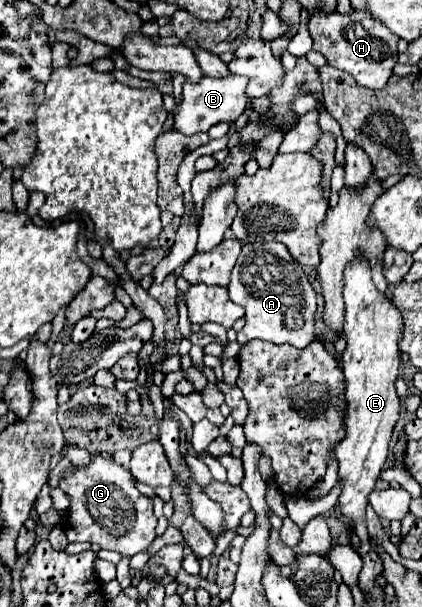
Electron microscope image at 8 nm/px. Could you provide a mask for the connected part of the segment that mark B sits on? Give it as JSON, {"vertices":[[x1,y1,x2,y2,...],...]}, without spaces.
{"vertices":[[233,74,227,78,205,76,199,84,185,82,183,84,183,102,173,110,175,132,191,136,197,132,207,132,217,122,235,122,243,114,243,110,249,102,249,98,245,94,245,86,247,86,245,76,233,76]]}

